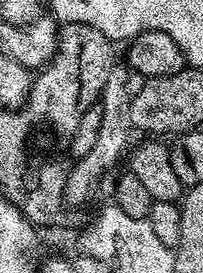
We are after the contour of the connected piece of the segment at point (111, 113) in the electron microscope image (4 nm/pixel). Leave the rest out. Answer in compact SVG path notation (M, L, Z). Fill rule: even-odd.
M114 65L110 69L110 77L106 77L106 85L102 89L98 106L101 108L102 121L98 130L98 139L94 147L81 159L71 164L66 189L64 190L65 204L84 203L92 195L92 187L97 186L98 180L107 174L106 169L110 168L118 159L120 153L129 148L128 138L134 135L134 128L130 121L130 101L133 95L126 87L129 68L124 65Z

